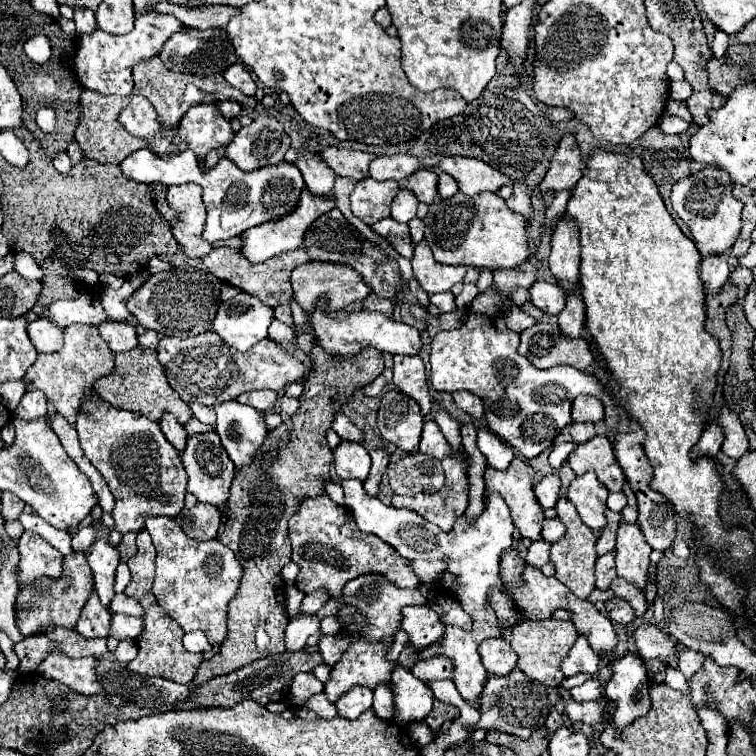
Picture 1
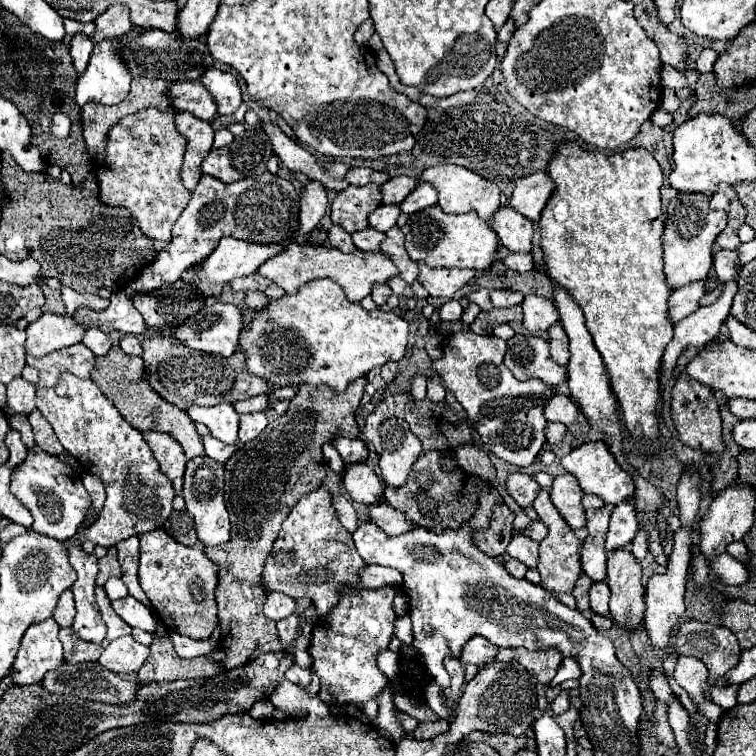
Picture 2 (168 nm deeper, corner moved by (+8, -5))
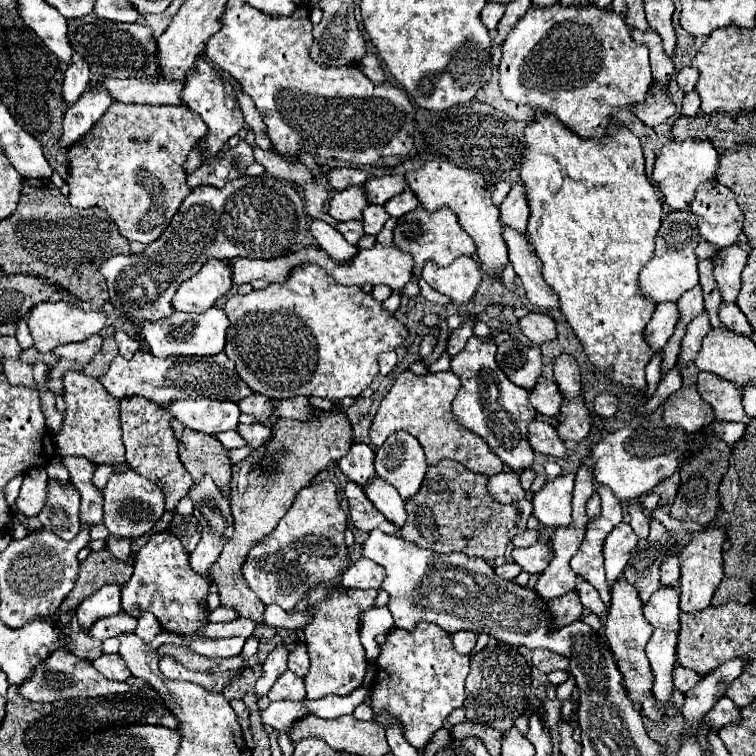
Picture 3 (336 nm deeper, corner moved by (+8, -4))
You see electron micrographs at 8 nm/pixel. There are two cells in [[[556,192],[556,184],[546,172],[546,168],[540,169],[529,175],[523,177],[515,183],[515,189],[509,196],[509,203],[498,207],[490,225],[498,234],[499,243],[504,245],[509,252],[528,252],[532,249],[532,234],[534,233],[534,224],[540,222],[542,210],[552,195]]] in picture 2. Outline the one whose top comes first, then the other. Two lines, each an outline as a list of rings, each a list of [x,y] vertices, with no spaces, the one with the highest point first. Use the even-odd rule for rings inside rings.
[[[546,168],[540,169],[515,183],[508,204],[532,220],[533,224],[539,223],[542,210],[554,192],[556,192],[554,180],[546,172]]]
[[[509,204],[498,207],[493,213],[490,225],[498,234],[499,243],[509,252],[533,251],[533,221],[515,211]]]

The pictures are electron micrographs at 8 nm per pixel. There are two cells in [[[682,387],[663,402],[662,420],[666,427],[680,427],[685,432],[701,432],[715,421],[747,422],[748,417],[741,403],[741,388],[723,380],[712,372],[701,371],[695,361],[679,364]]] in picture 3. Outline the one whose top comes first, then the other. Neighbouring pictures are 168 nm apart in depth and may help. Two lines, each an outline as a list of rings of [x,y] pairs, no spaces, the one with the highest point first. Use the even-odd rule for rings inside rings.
[[[695,361],[679,364],[682,387],[663,402],[662,420],[666,427],[680,427],[685,432],[701,432],[715,422],[713,410],[704,403],[697,389],[697,376],[701,372]]]
[[[701,371],[697,376],[697,389],[704,403],[712,408],[715,421],[747,422],[741,403],[741,388],[732,382],[712,372]]]

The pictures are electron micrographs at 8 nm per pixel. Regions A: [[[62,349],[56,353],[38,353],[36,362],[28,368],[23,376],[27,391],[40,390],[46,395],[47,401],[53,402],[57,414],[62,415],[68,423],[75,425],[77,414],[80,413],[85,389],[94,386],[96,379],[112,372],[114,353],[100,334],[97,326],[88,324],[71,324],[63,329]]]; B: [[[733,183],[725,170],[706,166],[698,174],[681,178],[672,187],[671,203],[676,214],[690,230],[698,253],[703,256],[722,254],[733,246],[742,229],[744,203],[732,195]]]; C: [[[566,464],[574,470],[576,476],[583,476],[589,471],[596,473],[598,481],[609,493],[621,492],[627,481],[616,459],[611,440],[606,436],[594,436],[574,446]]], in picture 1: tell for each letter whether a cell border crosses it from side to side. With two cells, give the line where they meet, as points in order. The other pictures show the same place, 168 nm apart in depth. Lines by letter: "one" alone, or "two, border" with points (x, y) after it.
A: one
B: one
C: one

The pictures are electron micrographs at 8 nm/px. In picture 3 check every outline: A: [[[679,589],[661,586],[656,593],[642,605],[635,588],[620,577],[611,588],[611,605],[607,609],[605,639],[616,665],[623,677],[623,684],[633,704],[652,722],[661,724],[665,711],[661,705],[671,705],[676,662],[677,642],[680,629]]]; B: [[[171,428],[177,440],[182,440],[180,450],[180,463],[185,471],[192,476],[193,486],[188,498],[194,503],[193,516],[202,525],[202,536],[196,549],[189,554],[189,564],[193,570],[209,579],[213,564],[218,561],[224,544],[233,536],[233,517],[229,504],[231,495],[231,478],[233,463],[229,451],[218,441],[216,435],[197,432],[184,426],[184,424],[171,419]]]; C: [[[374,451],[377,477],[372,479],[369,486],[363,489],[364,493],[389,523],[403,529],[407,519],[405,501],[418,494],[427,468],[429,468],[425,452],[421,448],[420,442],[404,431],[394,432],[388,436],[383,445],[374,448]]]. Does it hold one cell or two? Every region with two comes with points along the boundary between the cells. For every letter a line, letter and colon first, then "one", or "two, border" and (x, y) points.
A: two, border (643, 605), (643, 616), (653, 627), (644, 650), (653, 673), (652, 692), (657, 702)
B: two, border (193, 484), (197, 483), (207, 474), (220, 493), (228, 499)
C: two, border (377, 477), (379, 476), (387, 481), (405, 500)

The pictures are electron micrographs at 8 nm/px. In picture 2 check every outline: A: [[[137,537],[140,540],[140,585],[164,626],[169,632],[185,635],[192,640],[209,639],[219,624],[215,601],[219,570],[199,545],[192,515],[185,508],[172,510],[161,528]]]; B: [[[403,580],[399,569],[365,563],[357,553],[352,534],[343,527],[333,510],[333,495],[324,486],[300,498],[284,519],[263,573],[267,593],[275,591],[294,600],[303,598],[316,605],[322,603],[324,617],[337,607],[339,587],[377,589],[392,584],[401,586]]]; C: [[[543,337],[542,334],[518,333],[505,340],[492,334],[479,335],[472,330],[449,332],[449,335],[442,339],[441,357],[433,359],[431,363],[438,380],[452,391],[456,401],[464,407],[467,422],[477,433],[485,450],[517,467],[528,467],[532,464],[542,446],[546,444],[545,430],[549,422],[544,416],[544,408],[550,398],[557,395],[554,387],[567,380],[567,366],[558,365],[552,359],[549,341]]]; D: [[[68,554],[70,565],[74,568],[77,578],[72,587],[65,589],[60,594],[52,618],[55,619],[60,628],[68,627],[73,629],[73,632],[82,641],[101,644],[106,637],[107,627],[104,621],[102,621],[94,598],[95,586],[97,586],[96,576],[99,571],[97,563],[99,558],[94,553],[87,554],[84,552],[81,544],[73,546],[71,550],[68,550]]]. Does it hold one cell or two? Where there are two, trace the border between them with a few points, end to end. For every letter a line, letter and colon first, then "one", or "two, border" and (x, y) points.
A: two, border (161, 527), (184, 545), (198, 545)
B: two, border (367, 565), (358, 573), (360, 580), (355, 587)
C: two, border (507, 340), (506, 350), (502, 359), (503, 364), (520, 380), (536, 377), (553, 388)
D: two, border (70, 588), (73, 594), (75, 609), (71, 627)

